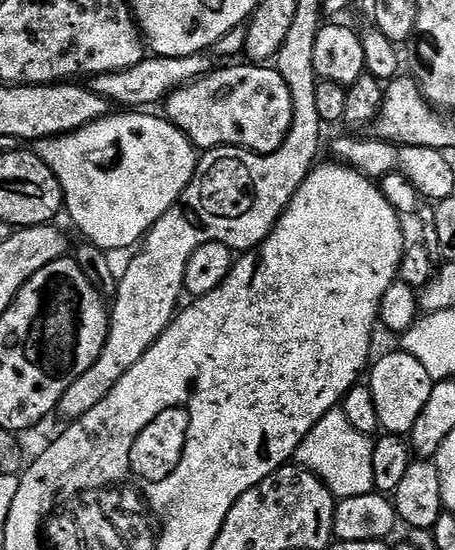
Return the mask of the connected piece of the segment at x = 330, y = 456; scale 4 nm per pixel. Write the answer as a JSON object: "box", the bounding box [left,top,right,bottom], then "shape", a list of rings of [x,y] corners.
{"box":[294,410,375,500],"shape":[[[341,410],[327,412],[309,430],[309,434],[296,450],[294,459],[298,467],[308,468],[314,476],[320,476],[327,489],[339,500],[357,498],[357,494],[369,494],[375,491],[373,478],[373,452],[375,446],[372,437],[361,434],[361,430],[353,430],[353,422],[345,418]]]}

